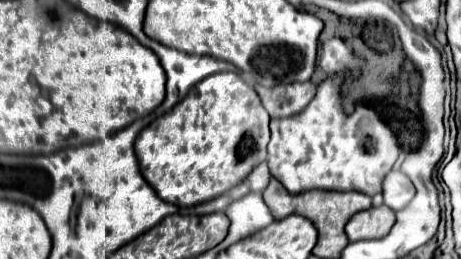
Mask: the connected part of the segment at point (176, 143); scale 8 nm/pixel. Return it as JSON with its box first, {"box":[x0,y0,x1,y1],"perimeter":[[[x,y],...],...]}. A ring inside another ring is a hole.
{"box":[135,72,271,206],"perimeter":[[[221,72],[221,74],[213,74],[205,80],[201,80],[167,114],[159,116],[155,122],[151,122],[147,128],[143,128],[139,138],[135,140],[135,154],[137,154],[143,178],[155,188],[155,192],[165,202],[175,204],[175,206],[195,206],[195,204],[201,204],[201,202],[207,202],[207,200],[213,200],[213,198],[225,194],[227,190],[237,186],[255,166],[259,166],[267,158],[269,138],[271,138],[269,114],[265,112],[253,86],[245,84],[233,72]],[[237,144],[239,144],[241,158],[243,158],[243,154],[249,154],[253,150],[255,150],[255,156],[239,160]]]}

